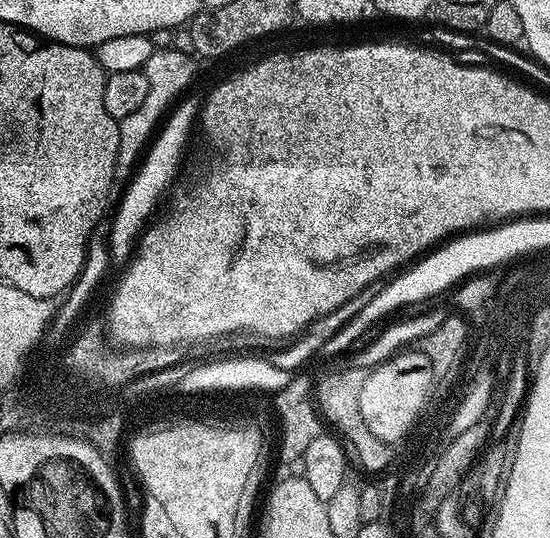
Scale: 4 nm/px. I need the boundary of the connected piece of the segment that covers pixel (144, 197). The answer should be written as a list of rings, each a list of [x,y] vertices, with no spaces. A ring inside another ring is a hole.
[[[187,99],[181,100],[173,108],[145,152],[139,167],[131,176],[133,179],[130,187],[125,191],[110,227],[108,255],[113,264],[114,262],[123,264],[131,258],[140,232],[145,226],[144,221],[151,215],[168,183],[170,182],[170,185],[177,178],[176,173],[182,159],[182,151],[188,143],[192,127],[194,131],[199,116],[199,100]]]

